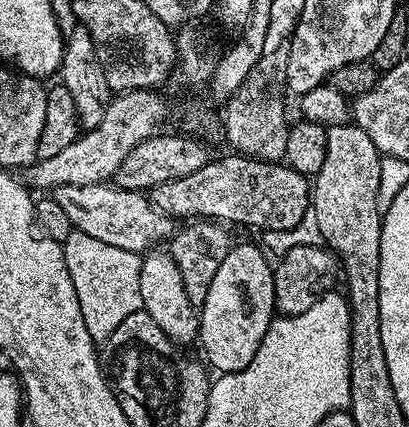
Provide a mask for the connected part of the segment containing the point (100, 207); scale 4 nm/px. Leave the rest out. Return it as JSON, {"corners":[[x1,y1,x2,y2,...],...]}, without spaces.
{"corners":[[110,183,95,185,61,185,53,192,59,201,61,210,69,214,72,225,78,231,97,238,108,246,117,246,120,250,146,253,168,239,176,231,177,224,172,217,160,212,144,193,130,192,116,188]]}

